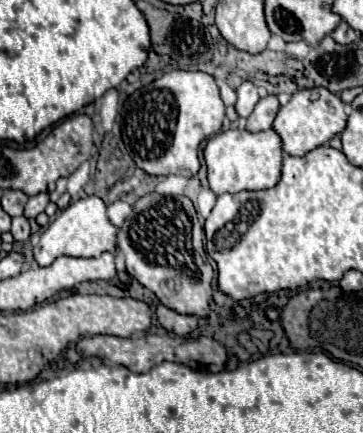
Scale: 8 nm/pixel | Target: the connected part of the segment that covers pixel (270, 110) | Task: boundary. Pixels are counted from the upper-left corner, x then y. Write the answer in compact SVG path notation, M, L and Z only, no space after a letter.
M268 95L268 97L260 99L258 105L254 107L254 111L250 113L250 117L246 119L246 131L258 133L258 131L270 129L278 109L280 109L280 103L278 103L278 99L274 95Z

